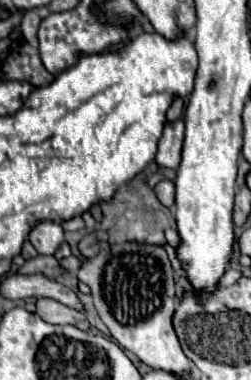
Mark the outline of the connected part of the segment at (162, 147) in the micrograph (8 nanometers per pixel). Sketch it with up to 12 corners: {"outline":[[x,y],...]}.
{"outline":[[183,119],[165,123],[155,163],[177,169]]}

